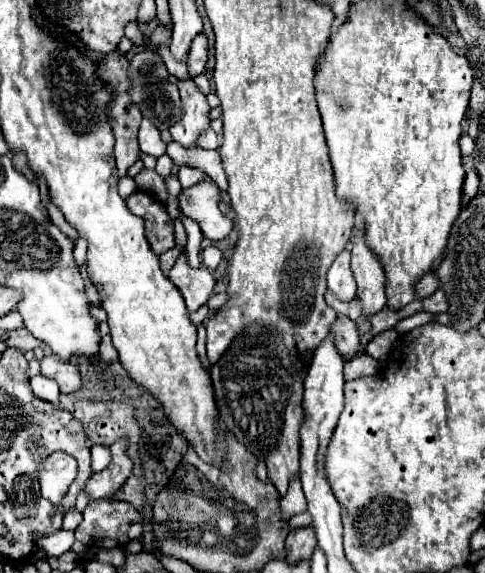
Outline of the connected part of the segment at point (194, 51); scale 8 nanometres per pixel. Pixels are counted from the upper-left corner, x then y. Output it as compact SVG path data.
M200 33L198 37L194 37L192 45L190 45L190 53L188 53L188 73L192 77L200 75L206 67L206 59L208 59L208 43L206 43L206 37Z

